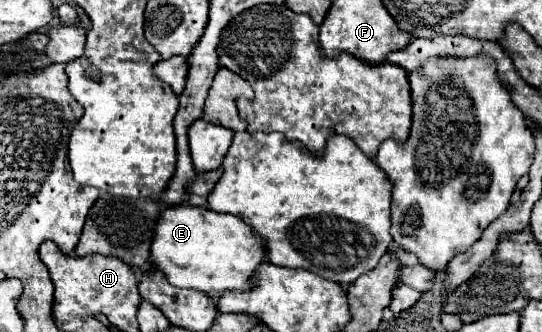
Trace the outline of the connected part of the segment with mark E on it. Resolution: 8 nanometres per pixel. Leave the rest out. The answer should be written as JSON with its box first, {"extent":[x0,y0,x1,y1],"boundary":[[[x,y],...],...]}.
{"extent":[152,204,268,294],"boundary":[[[190,204],[168,206],[158,220],[152,240],[152,262],[166,274],[168,282],[178,288],[194,288],[206,294],[250,290],[256,266],[264,260],[268,260],[266,244],[246,222],[232,214],[220,214]]]}

